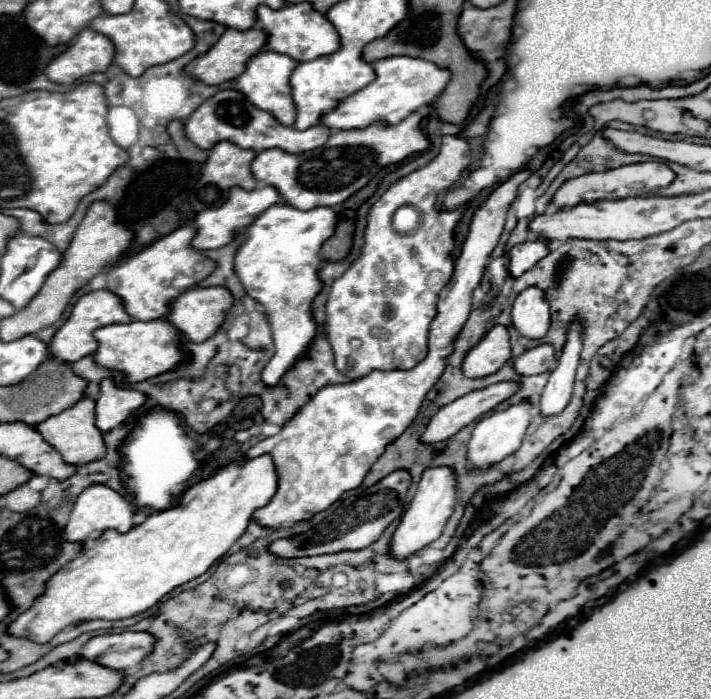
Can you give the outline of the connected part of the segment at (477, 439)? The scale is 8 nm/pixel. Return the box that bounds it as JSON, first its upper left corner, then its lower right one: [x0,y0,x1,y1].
[468,402,534,470]

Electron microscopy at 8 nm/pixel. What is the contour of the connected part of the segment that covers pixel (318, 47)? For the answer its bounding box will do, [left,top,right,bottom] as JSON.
[256,2,340,62]

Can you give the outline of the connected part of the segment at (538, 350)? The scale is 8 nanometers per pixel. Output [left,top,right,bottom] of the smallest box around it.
[514,344,554,376]

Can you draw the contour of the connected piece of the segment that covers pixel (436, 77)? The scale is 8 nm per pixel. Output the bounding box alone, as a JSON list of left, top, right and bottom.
[322,56,452,130]

